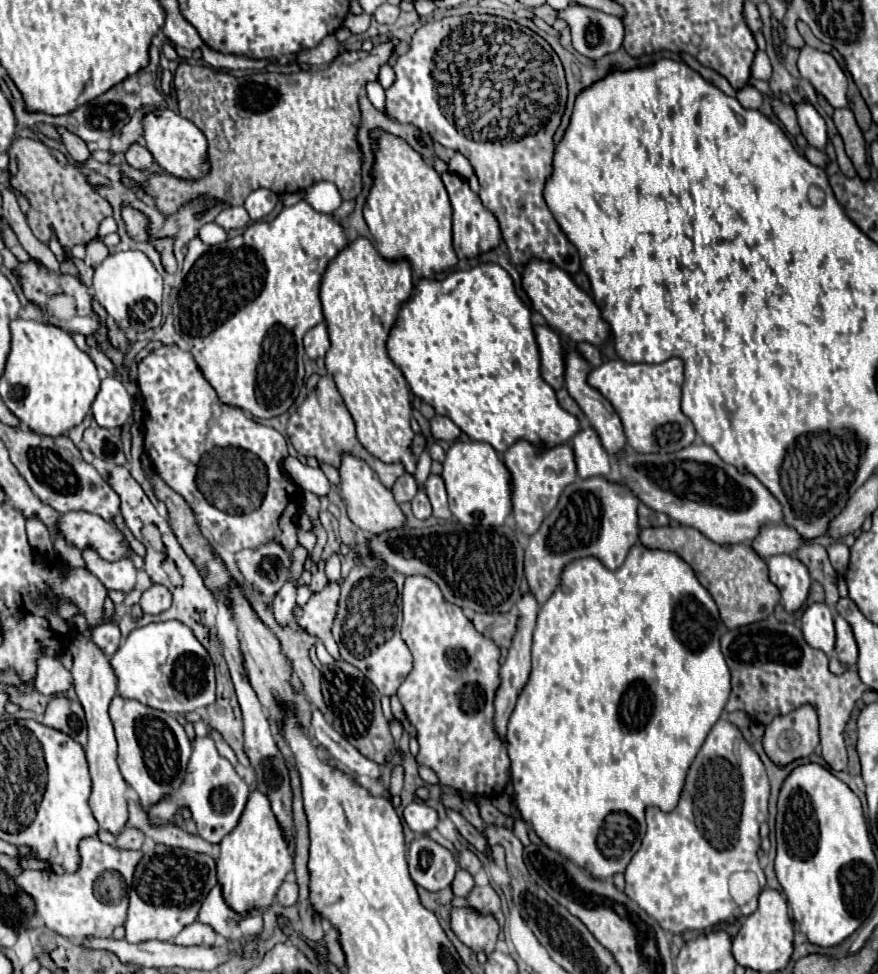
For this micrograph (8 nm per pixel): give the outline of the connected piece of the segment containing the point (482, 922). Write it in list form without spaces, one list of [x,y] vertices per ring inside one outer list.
[[[452,909],[452,931],[472,951],[492,953],[500,929],[492,915],[484,917],[474,909]]]

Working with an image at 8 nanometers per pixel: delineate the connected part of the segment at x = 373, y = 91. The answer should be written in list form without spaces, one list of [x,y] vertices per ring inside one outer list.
[[[368,83],[366,91],[368,91],[368,99],[372,101],[372,105],[386,115],[386,105],[380,101],[380,97],[386,97],[386,95],[384,95],[384,89],[380,87],[380,83]]]

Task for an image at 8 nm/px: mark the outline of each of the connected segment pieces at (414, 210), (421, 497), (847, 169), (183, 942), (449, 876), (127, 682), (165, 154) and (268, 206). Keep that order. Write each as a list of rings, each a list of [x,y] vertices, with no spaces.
[[[382,131],[374,133],[378,139],[378,153],[374,163],[374,187],[366,199],[364,219],[370,227],[370,233],[376,239],[378,253],[388,261],[406,259],[412,265],[412,271],[418,279],[434,279],[440,273],[454,271],[458,265],[458,255],[452,247],[452,207],[448,201],[448,193],[442,185],[440,175],[434,167],[426,165],[424,159],[400,137],[386,135]]]
[[[420,489],[418,495],[412,499],[412,511],[414,511],[414,517],[422,519],[422,521],[428,519],[428,517],[432,517],[432,505],[430,505],[424,489]]]
[[[836,135],[836,137],[832,137],[832,145],[834,145],[834,149],[836,149],[836,157],[838,157],[838,167],[840,167],[840,171],[846,175],[846,177],[856,177],[856,171],[854,171],[854,165],[852,165],[852,161],[848,159],[848,155],[844,153],[844,145],[842,145],[842,139]]]
[[[196,921],[196,923],[184,927],[184,931],[180,935],[176,935],[176,939],[172,943],[180,945],[180,947],[192,947],[192,945],[212,947],[216,943],[216,933],[212,931],[212,927]]]
[[[420,835],[410,843],[408,869],[418,887],[424,887],[426,891],[442,891],[454,881],[458,865],[448,849],[430,837]]]
[[[180,621],[150,623],[134,629],[110,659],[118,679],[118,695],[136,699],[152,709],[184,715],[208,707],[216,699],[214,665],[208,651],[198,643],[194,633]]]
[[[158,109],[158,113],[144,117],[144,139],[146,147],[152,153],[154,161],[164,169],[164,173],[184,179],[184,181],[200,181],[210,173],[208,161],[208,143],[204,133],[190,123],[188,119],[180,117],[170,109]]]
[[[256,189],[248,195],[244,207],[246,207],[252,221],[262,221],[274,209],[276,201],[278,201],[276,193],[268,191],[268,189]]]

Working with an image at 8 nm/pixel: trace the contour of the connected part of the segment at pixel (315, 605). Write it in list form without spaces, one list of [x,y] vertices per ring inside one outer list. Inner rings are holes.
[[[328,583],[322,591],[310,595],[306,605],[296,605],[292,611],[298,627],[304,629],[308,635],[318,637],[318,641],[324,643],[324,647],[328,649],[328,653],[334,659],[340,659],[338,647],[336,647],[332,633],[330,633],[332,619],[336,615],[338,595],[340,595],[338,583]]]

